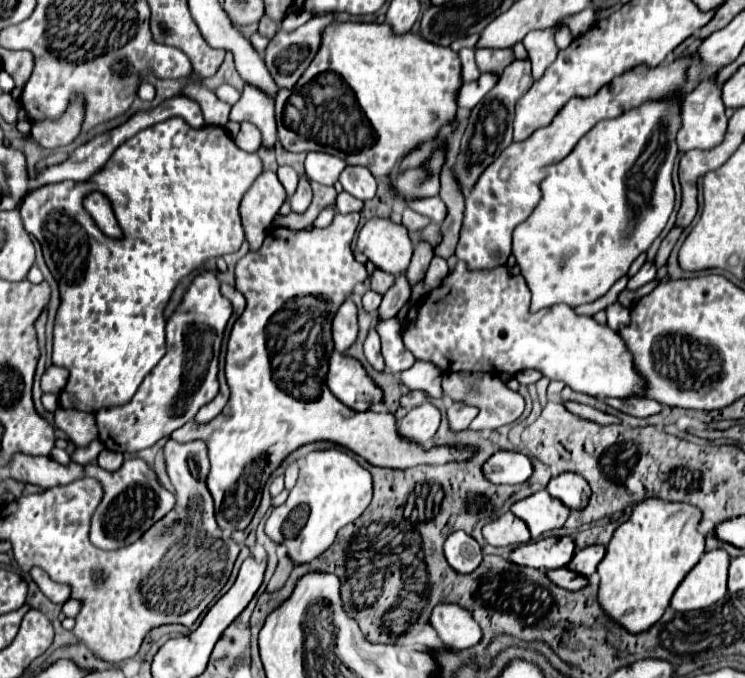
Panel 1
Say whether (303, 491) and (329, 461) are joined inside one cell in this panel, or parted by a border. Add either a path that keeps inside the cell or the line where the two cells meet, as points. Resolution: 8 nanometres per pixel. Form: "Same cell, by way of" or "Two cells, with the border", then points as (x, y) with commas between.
Same cell, by way of (319, 470)

